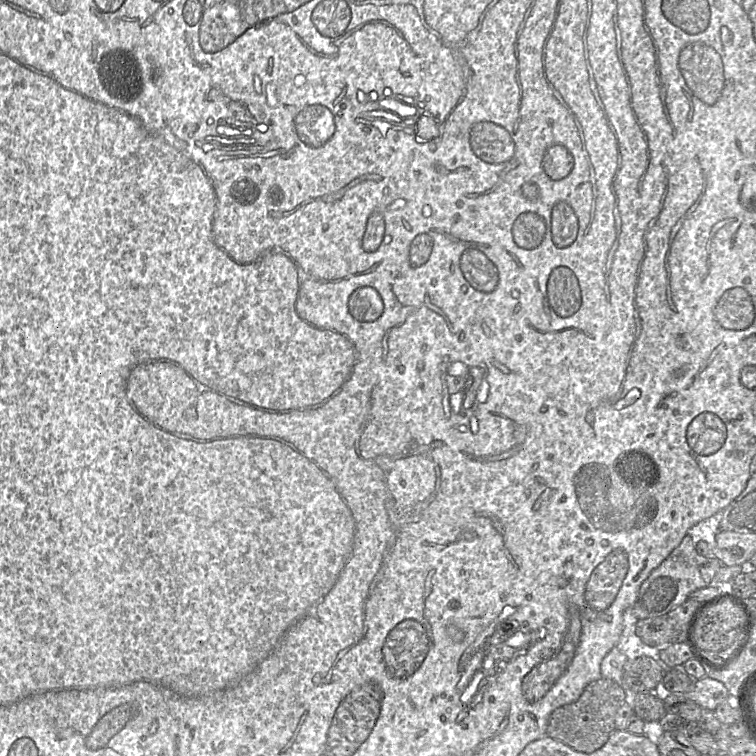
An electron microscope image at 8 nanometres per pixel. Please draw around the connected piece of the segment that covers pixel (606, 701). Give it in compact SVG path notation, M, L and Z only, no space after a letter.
M601 677L590 683L575 702L555 709L549 716L546 736L582 753L593 753L609 739L615 728L615 717L626 701L626 691L615 681Z

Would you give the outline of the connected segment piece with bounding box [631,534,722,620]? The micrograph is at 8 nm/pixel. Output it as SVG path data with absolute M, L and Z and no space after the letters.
M686 534L681 543L642 583L631 608L632 614L637 620L668 614L690 598L690 593L709 586L721 566L722 563L716 557L698 554L695 541Z

